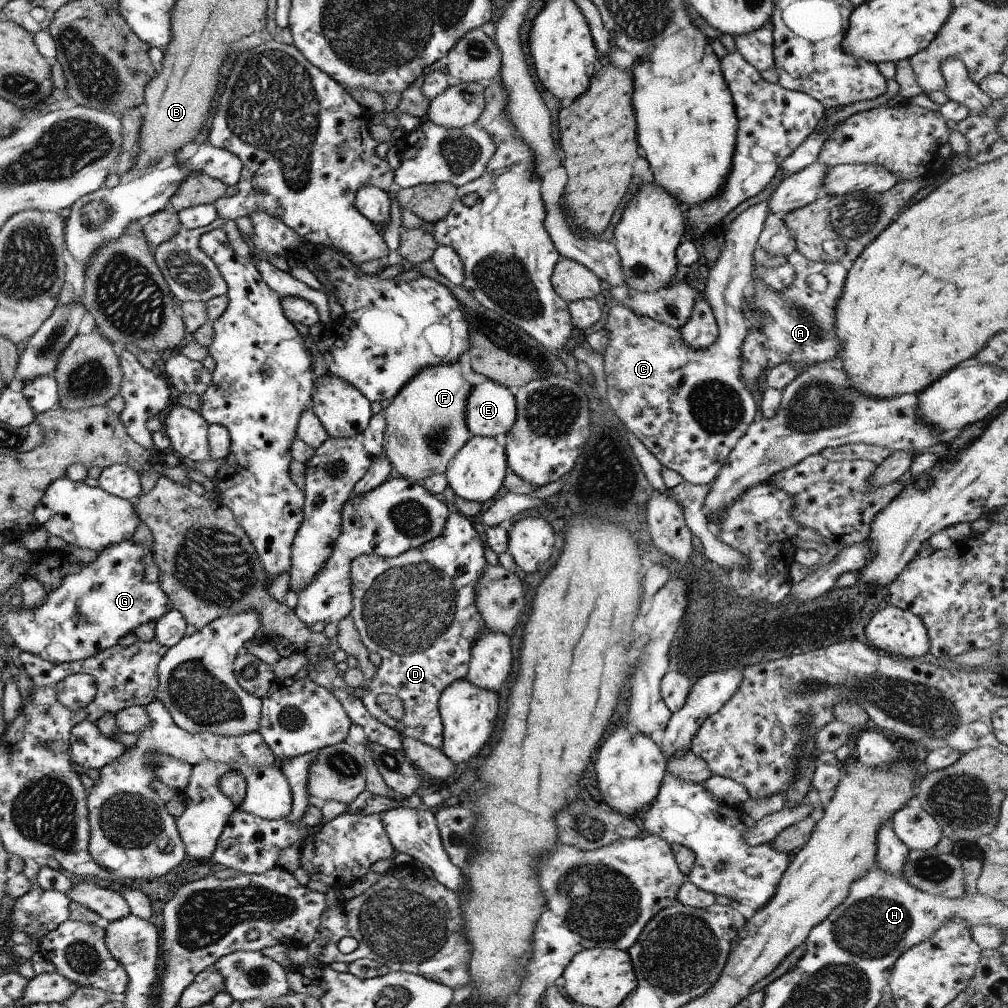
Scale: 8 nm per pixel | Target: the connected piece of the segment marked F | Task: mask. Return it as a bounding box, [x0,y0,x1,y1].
[384,361,472,483]

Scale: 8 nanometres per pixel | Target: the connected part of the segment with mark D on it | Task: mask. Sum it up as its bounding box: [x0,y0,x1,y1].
[350,507,489,749]

